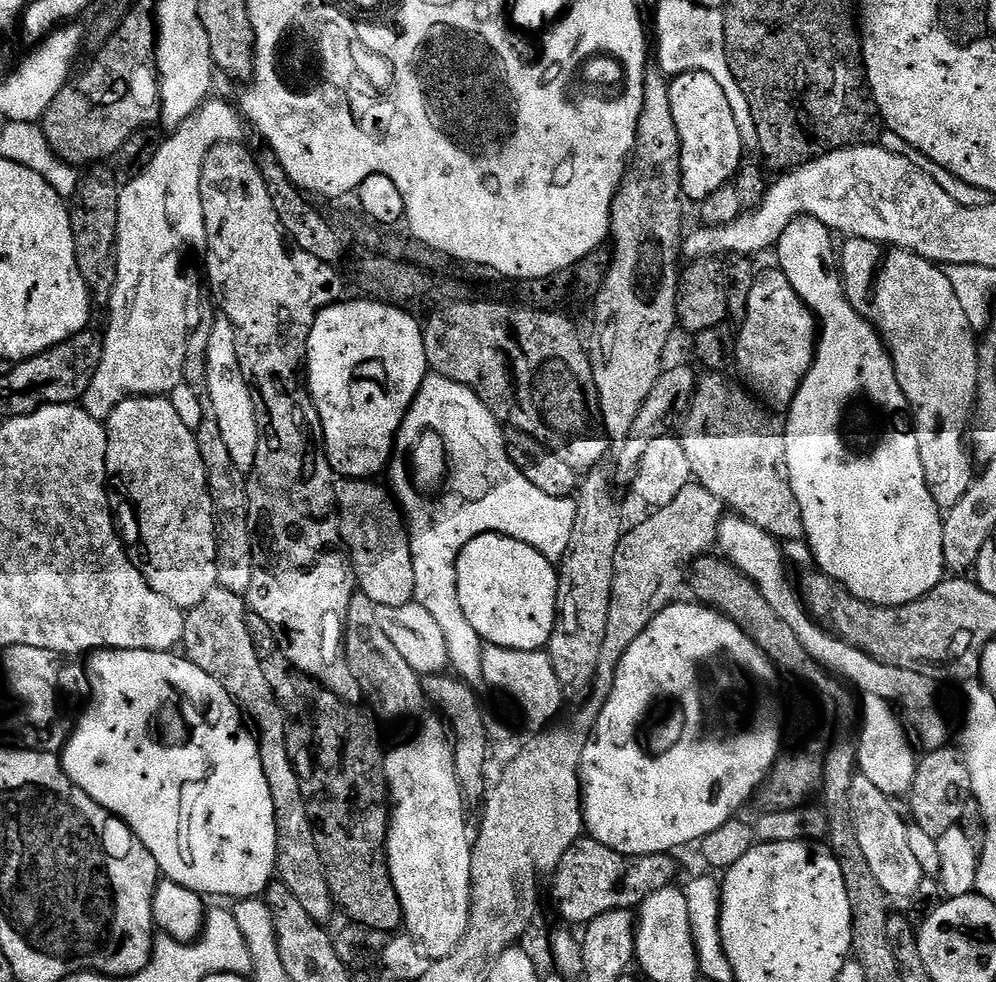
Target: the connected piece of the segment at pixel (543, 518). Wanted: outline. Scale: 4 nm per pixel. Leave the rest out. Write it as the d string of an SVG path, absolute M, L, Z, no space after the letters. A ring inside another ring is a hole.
M429 374L427 378L422 382L422 386L418 390L418 394L414 398L411 408L404 416L404 421L400 427L398 433L398 440L401 445L411 446L416 443L417 438L424 432L436 432L442 438L442 442L446 448L446 454L448 455L448 471L446 473L446 483L443 485L441 494L437 500L427 500L421 489L414 483L411 475L404 476L400 480L400 484L391 485L390 491L397 504L400 505L401 512L404 513L405 521L408 525L408 537L410 538L410 554L414 558L414 600L415 603L422 606L422 610L426 610L426 614L430 614L430 618L434 618L434 622L438 626L440 631L440 637L444 639L444 648L448 652L448 662L451 671L455 673L457 677L467 677L468 672L468 652L473 654L479 653L482 648L482 641L480 636L474 630L474 626L470 626L470 622L466 622L466 614L462 614L462 602L458 602L458 586L456 585L456 560L460 556L460 551L464 549L474 538L479 536L485 536L491 532L497 532L499 536L512 536L518 542L526 542L526 546L530 546L534 550L538 550L538 554L542 554L548 560L553 562L560 561L566 554L566 546L570 546L570 534L574 530L574 514L576 513L575 503L568 498L554 498L550 494L542 494L542 490L538 490L538 486L532 485L525 476L519 472L514 466L514 462L508 456L508 446L506 443L506 432L503 428L501 421L497 420L496 415L487 408L484 403L478 398L478 394L474 394L474 390L470 390L465 384L459 384L454 382L450 378L445 376L438 376L435 374Z

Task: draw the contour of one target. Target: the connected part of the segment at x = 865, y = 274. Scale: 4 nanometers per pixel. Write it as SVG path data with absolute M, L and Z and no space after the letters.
M848 238L843 243L844 248L842 244L838 252L838 263L844 292L856 313L863 320L870 321L884 339L884 347L894 362L894 374L898 374L898 386L902 386L902 394L906 394L906 402L911 409L910 419L916 429L918 450L922 454L926 486L941 510L950 509L962 502L962 494L966 494L974 479L974 457L966 443L966 433L976 407L980 373L977 333L972 331L943 267L923 260L904 248L876 244L873 240Z

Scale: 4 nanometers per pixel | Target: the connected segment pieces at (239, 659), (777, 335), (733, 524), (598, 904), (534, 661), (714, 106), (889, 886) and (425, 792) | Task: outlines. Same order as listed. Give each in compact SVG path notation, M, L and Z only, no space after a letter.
M219 586L212 588L210 594L206 594L202 602L198 602L198 606L187 609L182 652L188 661L198 666L198 670L210 674L210 678L214 678L214 682L218 682L222 690L226 690L228 697L254 729L260 745L262 770L266 774L266 782L270 782L270 798L274 798L278 834L276 871L279 883L285 884L290 894L294 894L294 898L302 902L310 918L328 922L332 912L334 913L334 905L314 842L313 826L306 814L306 802L300 793L300 779L296 766L292 763L288 728L284 725L286 712L268 684L269 673L258 662L254 642L250 642L250 630L246 630L248 611L244 596Z
M772 266L765 272L763 269L754 282L754 290L750 290L748 309L739 325L736 338L734 368L735 371L740 371L741 377L739 376L739 379L746 385L747 391L759 397L769 409L787 410L791 408L792 400L798 394L800 384L812 368L812 363L816 357L817 339L818 321L806 306L806 302L802 302L802 298L798 298L794 286L790 286L790 278L786 278L786 274L781 272L779 267Z
M728 514L721 519L720 528L716 532L716 544L721 548L719 551L723 559L755 582L762 598L766 598L766 602L770 602L770 607L777 612L778 618L782 618L782 622L786 622L786 626L794 630L806 654L810 654L810 658L814 658L814 662L818 662L821 668L835 674L849 685L857 684L862 690L861 693L877 696L889 702L895 701L897 705L900 703L908 711L908 718L916 727L921 742L926 746L925 749L935 750L949 743L948 728L943 722L943 714L918 695L901 690L906 684L906 673L901 668L878 662L870 654L850 646L850 642L840 639L827 628L823 628L817 620L812 619L797 585L794 580L792 584L791 578L788 577L788 568L784 565L784 552L780 549L783 548L781 541L766 530L754 526L754 522L743 520L735 514Z
M581 838L562 854L562 858L556 864L552 876L552 900L560 911L560 916L568 924L583 926L589 924L594 918L606 914L610 910L627 908L639 909L640 903L650 894L654 894L663 888L673 887L676 876L676 864L671 855L659 852L649 856L623 856L621 852L610 850L610 846L602 846L602 842L591 838Z
M490 644L479 653L478 659L485 682L490 687L505 692L524 711L525 718L534 727L547 729L553 723L551 720L560 712L563 689L558 674L554 674L554 666L547 651L510 650Z
M690 72L673 76L668 89L670 110L680 139L684 195L689 201L699 202L714 194L714 190L727 188L733 183L736 171L745 163L746 149L726 94L710 74Z
M866 775L854 776L850 788L850 801L858 843L878 884L891 899L911 899L925 875L918 858L911 853L910 842L906 837L909 827L907 821L899 816L897 805L891 797L882 794L882 790L878 789L874 782L870 782Z
M439 719L436 720L426 721L413 740L406 741L393 752L391 749L384 758L384 773L390 793L390 823L386 845L388 869L404 911L403 927L407 935L420 945L420 951L429 961L442 959L454 950L454 946L458 946L458 942L462 942L472 905L470 858L473 841L470 832L468 836L468 824L464 821L466 799L456 777L456 760L452 756L449 733L445 725Z

